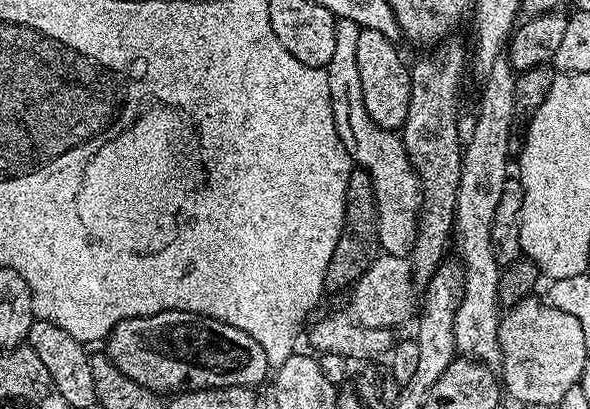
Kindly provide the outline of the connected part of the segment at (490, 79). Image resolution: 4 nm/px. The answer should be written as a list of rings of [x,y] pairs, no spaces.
[[[501,55],[494,66],[483,77],[484,89],[480,92],[480,109],[476,112],[476,125],[472,128],[472,137],[467,137],[462,148],[462,163],[460,165],[460,185],[456,199],[456,223],[454,225],[454,248],[460,251],[459,263],[464,270],[464,286],[460,293],[460,305],[454,318],[454,342],[456,351],[461,357],[481,361],[489,368],[496,370],[500,367],[500,339],[498,330],[502,319],[502,309],[498,298],[498,282],[502,265],[494,258],[494,250],[490,242],[490,226],[494,222],[494,210],[498,207],[498,198],[502,194],[502,186],[509,180],[508,136],[512,133],[514,114],[514,86],[517,73],[513,72],[512,64],[507,55]]]

